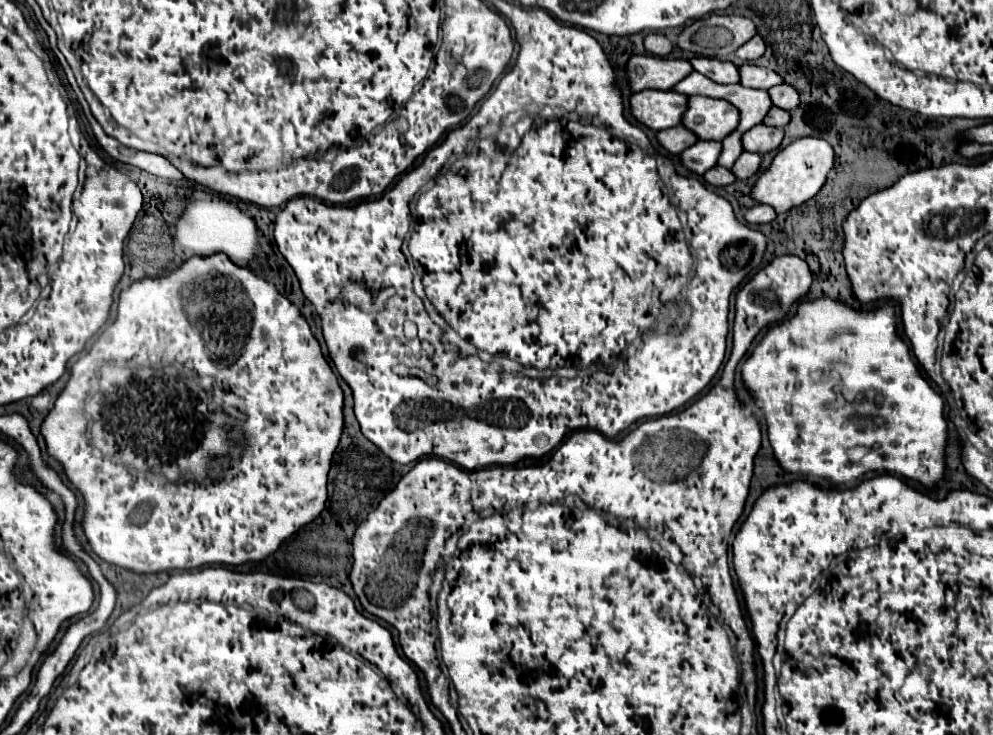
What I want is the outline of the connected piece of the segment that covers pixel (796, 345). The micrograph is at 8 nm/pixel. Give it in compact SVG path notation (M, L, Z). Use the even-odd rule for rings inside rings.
M820 298L818 302L802 302L798 308L798 314L792 320L784 320L778 326L770 328L768 334L760 340L760 344L754 348L752 356L746 360L742 368L742 380L750 388L750 392L756 396L758 406L764 410L764 418L768 422L768 438L774 448L776 460L782 464L784 470L802 474L802 476L814 476L818 480L826 480L832 486L840 488L850 488L854 482L864 478L868 472L898 472L898 476L910 478L910 480L920 480L926 486L936 484L944 476L944 446L946 446L946 420L944 420L944 398L940 396L938 390L934 390L928 380L920 374L916 362L912 360L912 354L904 340L896 334L894 328L894 308L892 306L882 306L870 312L858 312L842 302L834 302L830 298ZM826 374L828 380L836 374L836 390L830 386L828 398L820 398L820 378Z

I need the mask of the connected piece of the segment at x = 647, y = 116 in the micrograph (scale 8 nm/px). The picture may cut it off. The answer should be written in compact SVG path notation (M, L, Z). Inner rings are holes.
M644 90L630 98L636 120L652 130L678 126L688 110L688 96L674 90Z

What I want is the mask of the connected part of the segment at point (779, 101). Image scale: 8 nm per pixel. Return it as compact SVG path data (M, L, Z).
M780 84L780 86L774 86L770 92L770 98L772 98L772 104L778 106L778 108L784 108L784 110L794 110L800 106L800 92L790 86L790 84Z

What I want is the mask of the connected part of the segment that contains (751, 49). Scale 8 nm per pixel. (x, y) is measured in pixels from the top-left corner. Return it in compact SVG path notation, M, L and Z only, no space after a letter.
M756 36L756 38L748 40L744 46L740 46L740 50L736 52L736 56L738 56L740 60L754 62L754 60L758 60L764 52L766 52L766 44L764 44L764 40L762 40L760 36Z

